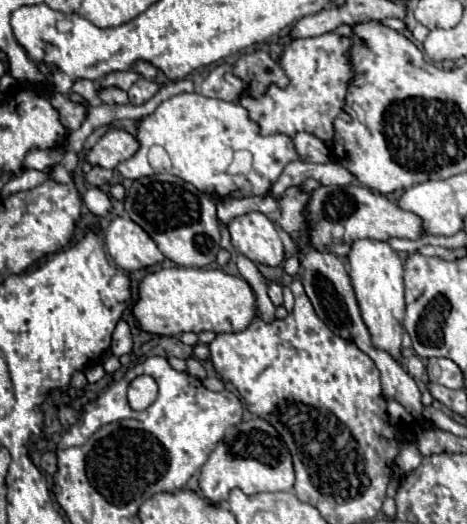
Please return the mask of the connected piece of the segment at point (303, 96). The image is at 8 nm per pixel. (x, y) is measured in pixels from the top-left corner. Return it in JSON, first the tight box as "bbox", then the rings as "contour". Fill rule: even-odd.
{"bbox":[240,33,356,143],"contour":[[[326,33],[310,39],[294,39],[286,45],[280,65],[286,71],[290,85],[286,89],[270,87],[262,99],[250,99],[242,97],[240,105],[248,109],[250,119],[254,119],[262,127],[262,135],[272,133],[286,133],[294,137],[298,131],[308,131],[322,141],[330,143],[334,137],[332,121],[336,117],[348,119],[344,113],[344,97],[346,87],[352,77],[350,61],[348,61],[348,49],[356,39],[352,37],[340,37],[336,33]]]}

